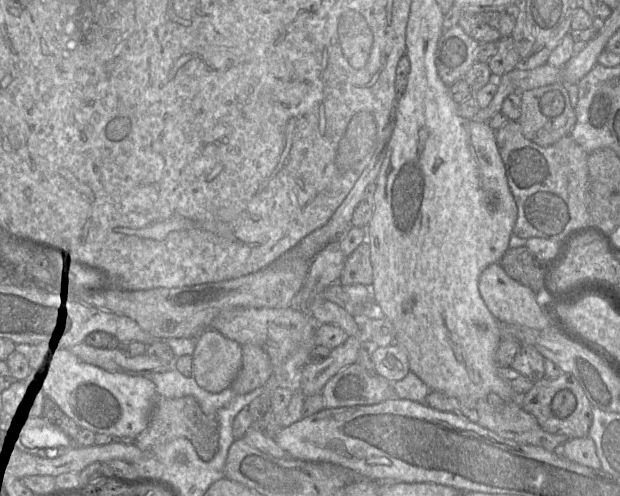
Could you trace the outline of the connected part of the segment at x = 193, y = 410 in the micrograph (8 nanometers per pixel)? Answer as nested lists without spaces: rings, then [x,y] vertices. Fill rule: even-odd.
[[[193,396],[180,398],[158,397],[150,414],[148,426],[136,438],[136,445],[144,452],[152,452],[157,444],[184,437],[192,442],[197,454],[204,461],[211,460],[219,446],[219,425],[216,419],[203,413]]]

